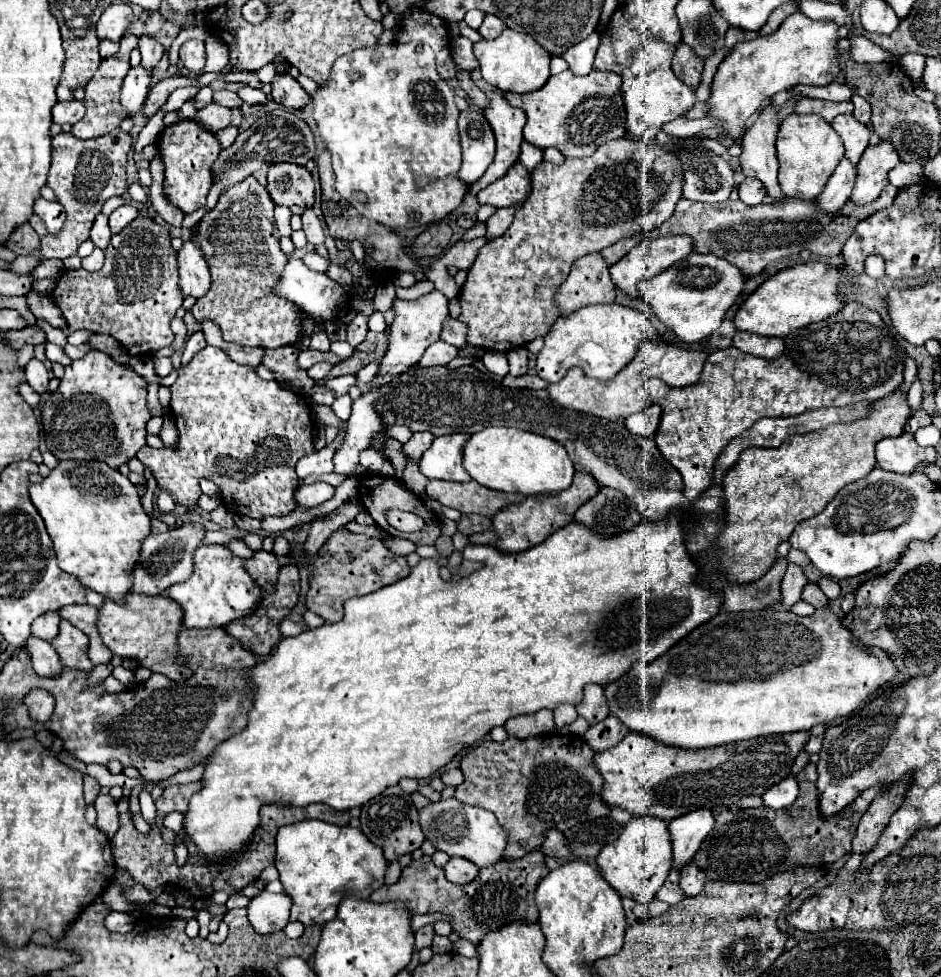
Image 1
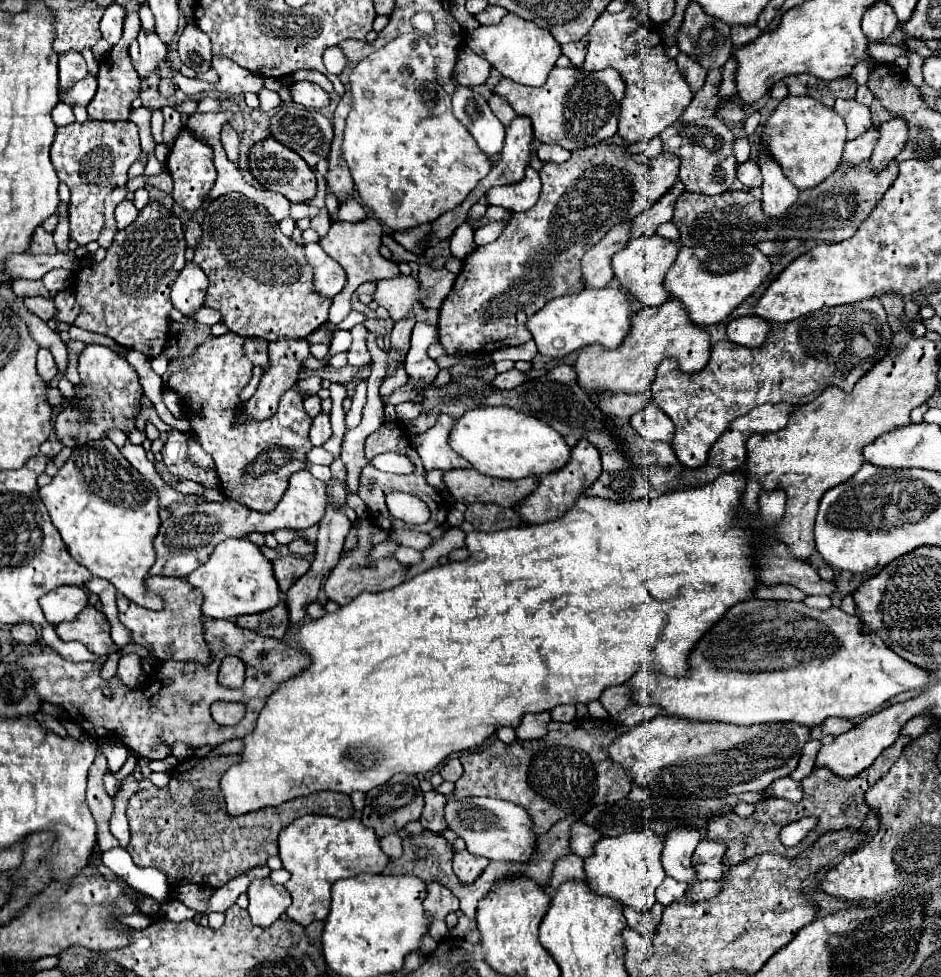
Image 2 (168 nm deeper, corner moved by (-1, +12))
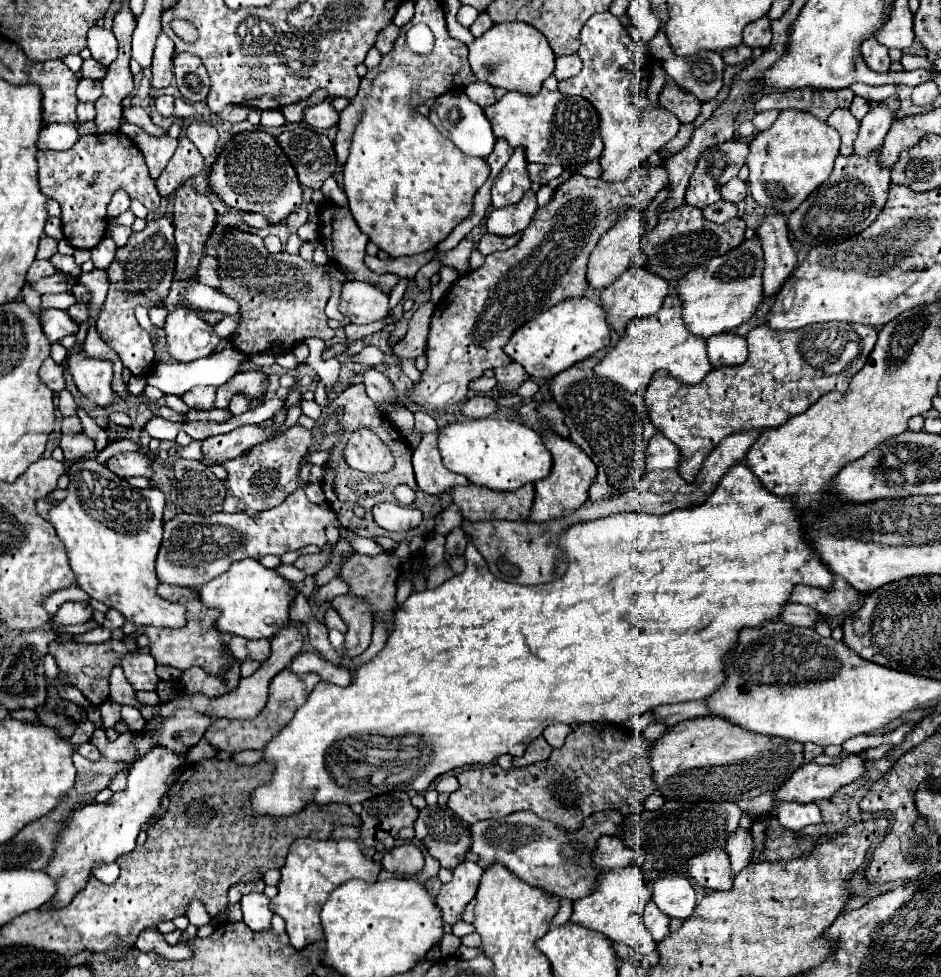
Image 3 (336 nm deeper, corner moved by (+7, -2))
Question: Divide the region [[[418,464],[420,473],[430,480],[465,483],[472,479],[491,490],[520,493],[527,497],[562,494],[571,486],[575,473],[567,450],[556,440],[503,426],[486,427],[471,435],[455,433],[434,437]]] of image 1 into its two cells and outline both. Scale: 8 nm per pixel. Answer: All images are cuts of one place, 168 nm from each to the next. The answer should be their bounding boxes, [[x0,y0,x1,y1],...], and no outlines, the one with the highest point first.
[[462,426,575,497],[418,433,470,482]]

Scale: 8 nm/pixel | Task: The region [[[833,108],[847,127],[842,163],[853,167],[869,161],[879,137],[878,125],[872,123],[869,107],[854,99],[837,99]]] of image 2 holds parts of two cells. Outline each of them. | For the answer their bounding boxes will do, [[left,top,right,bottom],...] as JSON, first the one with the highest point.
[[833,99,873,141],[842,124,878,167]]

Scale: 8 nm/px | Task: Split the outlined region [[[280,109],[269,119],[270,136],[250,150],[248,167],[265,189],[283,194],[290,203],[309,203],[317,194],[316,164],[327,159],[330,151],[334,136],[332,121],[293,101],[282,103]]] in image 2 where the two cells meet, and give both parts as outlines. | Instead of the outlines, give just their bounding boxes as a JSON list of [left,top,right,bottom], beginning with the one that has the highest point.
[[269,101,334,169],[248,136,317,203]]

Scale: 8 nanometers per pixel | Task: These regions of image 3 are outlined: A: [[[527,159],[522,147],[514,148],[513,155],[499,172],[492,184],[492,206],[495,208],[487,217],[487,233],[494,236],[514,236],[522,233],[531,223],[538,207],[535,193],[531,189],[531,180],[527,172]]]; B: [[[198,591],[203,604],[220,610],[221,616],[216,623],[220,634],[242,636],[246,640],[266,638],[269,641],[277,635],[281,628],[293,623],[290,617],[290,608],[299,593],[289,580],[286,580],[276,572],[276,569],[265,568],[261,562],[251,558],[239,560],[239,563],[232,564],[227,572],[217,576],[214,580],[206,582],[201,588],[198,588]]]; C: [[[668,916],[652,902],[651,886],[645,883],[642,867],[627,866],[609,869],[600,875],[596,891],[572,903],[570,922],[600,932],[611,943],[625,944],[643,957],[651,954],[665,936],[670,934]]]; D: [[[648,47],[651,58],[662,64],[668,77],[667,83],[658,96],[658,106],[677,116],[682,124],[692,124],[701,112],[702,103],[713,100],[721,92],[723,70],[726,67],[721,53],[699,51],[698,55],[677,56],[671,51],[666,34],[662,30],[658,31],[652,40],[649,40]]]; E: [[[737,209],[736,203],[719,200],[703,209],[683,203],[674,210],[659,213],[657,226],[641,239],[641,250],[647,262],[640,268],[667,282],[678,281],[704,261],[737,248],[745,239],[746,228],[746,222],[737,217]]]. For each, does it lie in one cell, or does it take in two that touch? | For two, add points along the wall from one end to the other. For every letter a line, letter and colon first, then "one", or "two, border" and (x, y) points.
A: two, border (530, 189), (518, 201), (495, 209)
B: one
C: two, border (651, 899), (644, 905), (641, 918), (650, 934), (658, 942)
D: two, border (668, 80), (671, 80), (681, 90), (701, 103)
E: two, border (702, 209), (702, 216), (709, 222), (720, 224), (736, 217)

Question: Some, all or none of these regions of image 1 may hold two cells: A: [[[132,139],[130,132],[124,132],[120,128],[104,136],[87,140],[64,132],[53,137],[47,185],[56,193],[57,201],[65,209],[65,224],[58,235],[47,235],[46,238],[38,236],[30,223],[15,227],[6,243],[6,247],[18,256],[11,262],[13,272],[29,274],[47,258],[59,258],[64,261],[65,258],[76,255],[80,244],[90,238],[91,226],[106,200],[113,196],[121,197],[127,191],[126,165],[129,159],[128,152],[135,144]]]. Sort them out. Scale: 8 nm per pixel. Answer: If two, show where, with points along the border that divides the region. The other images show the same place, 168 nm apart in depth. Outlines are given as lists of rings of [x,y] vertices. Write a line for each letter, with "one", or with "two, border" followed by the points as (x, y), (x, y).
A: two, border (42, 238), (33, 254), (18, 256)

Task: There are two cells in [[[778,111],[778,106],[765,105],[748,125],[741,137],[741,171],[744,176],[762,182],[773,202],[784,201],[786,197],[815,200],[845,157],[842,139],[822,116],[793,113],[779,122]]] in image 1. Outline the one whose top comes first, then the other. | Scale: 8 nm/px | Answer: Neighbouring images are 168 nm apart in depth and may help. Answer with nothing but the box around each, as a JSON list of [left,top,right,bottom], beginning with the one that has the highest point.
[[739,105,787,202],[776,113,845,200]]

